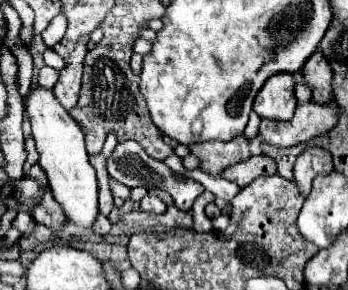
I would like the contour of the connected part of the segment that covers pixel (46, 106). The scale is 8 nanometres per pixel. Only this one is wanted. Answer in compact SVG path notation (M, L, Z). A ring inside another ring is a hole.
M41 85L31 87L31 91L27 93L25 111L27 111L27 117L33 127L33 139L37 143L37 151L39 151L39 165L47 173L55 201L65 209L67 219L71 223L75 223L77 227L83 227L83 229L91 229L95 217L99 215L97 177L95 177L95 169L89 163L89 155L85 151L83 131L71 119L71 115L61 107L61 103L55 99L53 91L45 89Z

